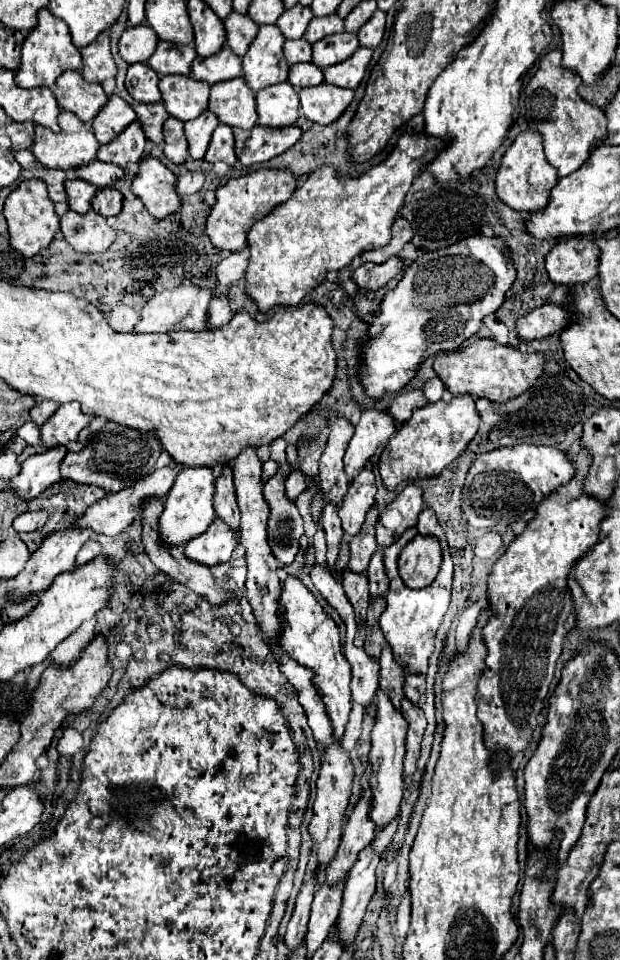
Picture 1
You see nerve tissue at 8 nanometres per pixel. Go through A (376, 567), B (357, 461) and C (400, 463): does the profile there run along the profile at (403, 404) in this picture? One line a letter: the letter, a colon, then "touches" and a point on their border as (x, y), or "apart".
A: apart
B: touches (392, 416)
C: touches (411, 412)

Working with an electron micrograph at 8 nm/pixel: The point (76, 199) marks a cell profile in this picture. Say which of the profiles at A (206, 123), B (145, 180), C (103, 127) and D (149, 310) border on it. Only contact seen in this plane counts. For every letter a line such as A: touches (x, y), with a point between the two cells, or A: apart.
A: apart
B: apart
C: apart
D: apart

